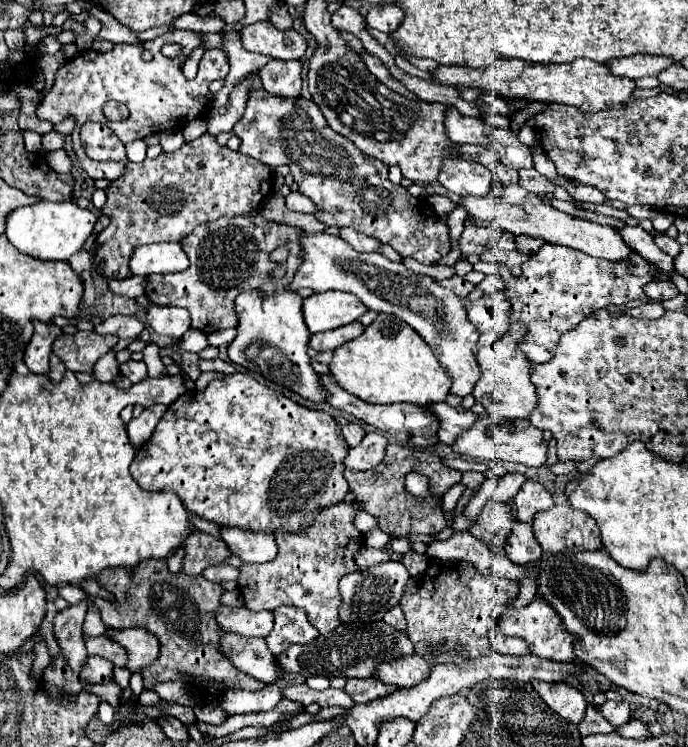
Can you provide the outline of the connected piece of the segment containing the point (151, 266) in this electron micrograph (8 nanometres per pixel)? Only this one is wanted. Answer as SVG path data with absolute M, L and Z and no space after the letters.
M149 244L135 248L131 256L131 274L173 274L189 266L189 258L181 244Z

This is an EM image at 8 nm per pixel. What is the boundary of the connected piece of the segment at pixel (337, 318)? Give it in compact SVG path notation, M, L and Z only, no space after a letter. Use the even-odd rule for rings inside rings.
M319 292L303 300L303 316L311 334L351 324L365 312L365 304L349 292Z

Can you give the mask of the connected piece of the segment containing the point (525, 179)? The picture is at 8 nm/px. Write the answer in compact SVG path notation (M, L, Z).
M519 170L519 186L523 186L525 190L529 192L535 192L535 194L543 194L545 192L545 178L535 170Z

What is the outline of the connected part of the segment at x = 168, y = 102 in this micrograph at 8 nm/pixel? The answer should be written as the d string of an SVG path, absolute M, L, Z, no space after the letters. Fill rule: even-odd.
M175 29L167 32L155 40L141 42L141 44L115 44L113 50L109 52L95 52L87 50L81 52L77 58L71 58L65 62L57 76L55 84L49 90L49 94L43 98L39 104L39 118L49 120L53 124L61 122L67 114L73 114L77 118L75 130L73 130L73 148L75 154L83 166L83 170L93 178L105 178L105 180L117 180L125 172L123 162L99 162L91 160L79 140L79 128L89 122L103 122L107 124L121 142L133 142L151 134L157 134L161 130L171 130L171 128L185 128L187 122L203 118L207 114L207 94L209 94L209 84L213 80L225 80L229 74L229 58L225 56L223 50L219 48L207 48L201 62L199 62L199 72L197 78L187 80L181 74L181 64L185 58L191 54L191 50L203 47L203 41L193 31ZM163 44L179 44L181 46L181 56L167 58L161 54ZM143 52L151 52L151 60L143 58ZM109 100L117 100L129 108L129 118L123 122L111 122L103 114L103 104Z

